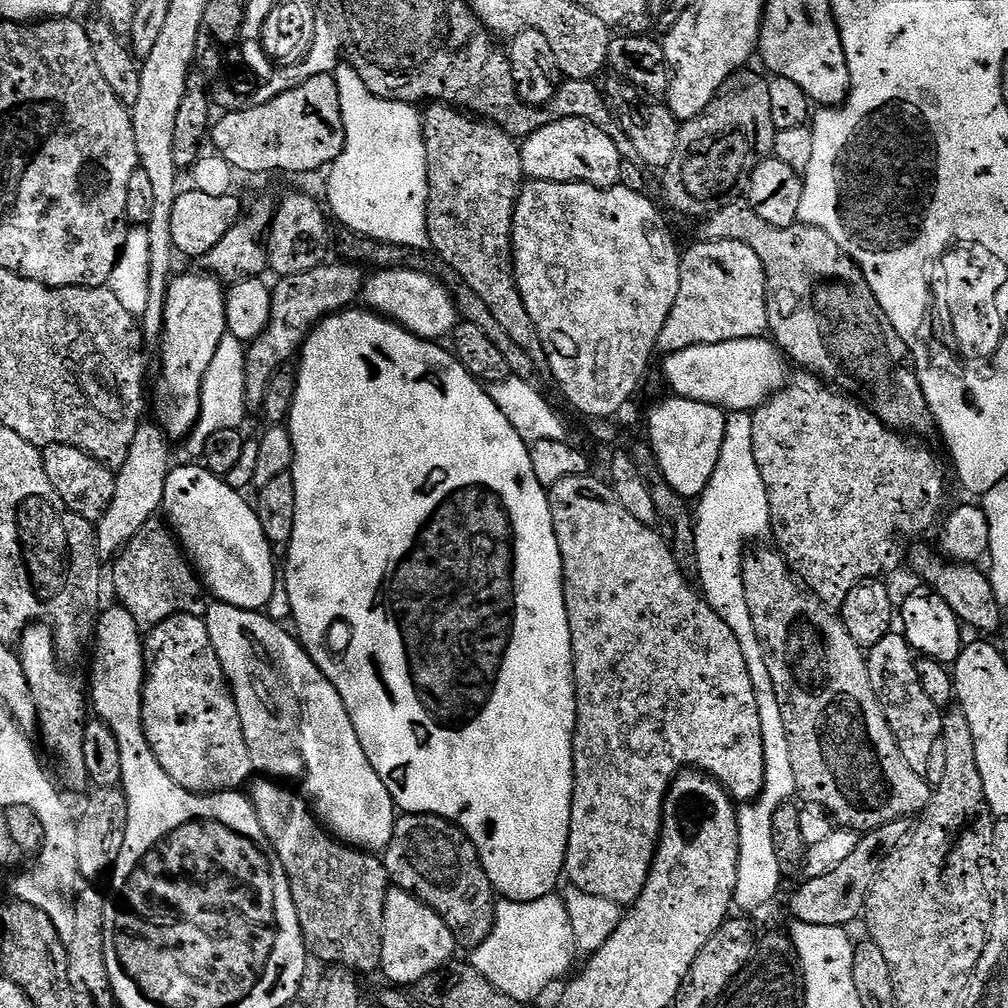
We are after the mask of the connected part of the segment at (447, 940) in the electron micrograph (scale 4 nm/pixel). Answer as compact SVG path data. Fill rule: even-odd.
M392 886L385 900L385 922L382 926L381 958L379 971L389 980L389 985L415 986L422 978L434 974L445 967L458 952L456 936L442 922L442 918L426 902L422 902L412 892Z

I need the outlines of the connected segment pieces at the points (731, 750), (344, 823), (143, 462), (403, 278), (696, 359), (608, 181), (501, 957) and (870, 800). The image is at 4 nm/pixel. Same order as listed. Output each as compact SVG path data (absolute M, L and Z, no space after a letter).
M589 474L589 475L587 475L587 476L575 476L575 477L574 477L574 478L562 478L562 482L558 482L558 483L557 483L557 484L556 484L556 485L554 485L554 487L553 487L553 488L550 488L550 489L547 489L547 493L548 493L548 501L549 501L549 502L550 502L550 518L551 518L551 519L552 519L552 521L553 521L553 522L554 522L554 538L558 538L558 550L559 550L559 551L560 551L560 557L561 557L561 558L562 558L562 566L563 566L563 567L564 567L564 601L565 601L565 602L566 602L566 614L567 614L567 615L568 615L568 621L569 621L569 622L570 622L570 634L571 634L571 635L572 635L572 669L573 669L573 670L574 670L574 674L575 674L575 675L576 675L576 737L575 737L575 738L574 738L574 742L573 742L573 743L572 743L572 757L573 757L573 758L574 758L574 782L575 782L575 783L576 783L576 797L574 797L574 798L573 798L573 799L572 799L572 813L571 813L571 814L570 814L570 838L569 838L569 839L568 839L568 845L567 845L567 846L566 846L566 858L565 858L565 859L564 859L564 876L565 876L565 877L566 877L566 880L569 880L569 881L568 881L568 882L567 882L567 883L568 883L568 884L569 884L569 885L571 885L571 887L573 887L573 888L577 888L577 889L578 889L578 890L582 890L582 891L583 891L583 892L585 892L585 893L586 893L586 894L594 894L594 895L595 895L595 896L597 896L597 897L598 897L598 898L606 898L606 899L607 899L607 900L609 900L609 901L610 901L610 902L614 902L614 903L615 903L615 904L619 904L619 905L621 905L621 906L631 906L631 905L633 905L633 904L635 904L635 902L636 902L636 900L637 900L637 899L638 899L638 897L639 897L639 896L641 896L641 895L642 895L642 893L644 893L644 887L645 887L645 886L646 886L646 878L647 878L647 877L648 877L648 875L649 875L649 874L650 874L650 870L651 870L651 869L652 869L652 859L653 859L653 858L654 858L654 857L655 857L655 856L656 856L656 847L657 847L657 846L659 846L659 844L660 844L660 827L661 827L661 826L662 826L662 822L663 822L663 821L664 821L664 800L665 800L665 798L667 798L667 796L668 796L668 789L669 789L669 788L671 788L671 787L672 787L672 782L673 782L673 780L675 780L675 779L676 779L676 777L677 777L677 776L679 776L679 775L680 775L680 773L681 773L681 772L683 772L683 771L685 771L685 769L687 769L687 768L688 768L688 767L689 767L689 766L691 766L691 767L692 767L692 768L693 768L693 769L696 769L696 770L699 770L699 771L702 771L702 772L707 772L707 773L709 773L709 774L711 774L711 776L712 776L712 777L713 777L713 778L714 778L714 779L716 779L716 780L719 780L719 782L720 782L720 784L721 784L721 785L722 785L722 787L723 787L723 788L724 788L724 789L726 789L726 791L728 791L728 795L729 795L729 796L731 796L731 797L732 797L732 799L733 799L733 801L736 801L736 802L752 802L752 801L754 801L754 800L756 800L756 798L757 798L757 797L758 797L758 796L759 796L759 795L760 795L760 791L761 791L761 790L762 790L762 786L763 786L763 785L764 785L764 771L765 771L765 770L766 770L766 758L765 758L765 757L764 757L764 755L763 755L763 754L762 754L762 721L761 721L761 720L760 720L760 719L758 719L758 698L754 698L754 682L750 682L750 670L746 670L746 658L745 658L745 657L744 657L744 655L743 655L743 654L742 654L742 646L738 646L738 638L734 638L734 630L730 630L730 626L726 626L726 622L722 622L722 618L718 618L718 614L717 614L717 613L716 613L716 612L715 612L715 610L713 610L713 609L712 609L712 608L711 608L711 606L709 606L709 605L708 605L708 601L707 601L707 600L705 600L705 599L704 599L704 597L703 597L703 595L701 595L701 593L700 593L700 592L699 592L699 591L697 591L697 589L696 589L696 588L695 588L695 587L694 587L694 584L693 584L693 588L694 588L694 589L692 589L692 584L691 584L691 582L690 582L690 581L688 581L688 580L684 580L684 576L686 576L686 572L685 572L685 569L683 569L683 568L680 568L680 567L679 567L679 566L678 566L678 562L677 562L677 561L676 561L676 559L675 559L675 558L674 558L674 554L673 554L673 553L672 553L672 551L671 551L671 550L669 550L669 549L668 549L668 547L667 547L667 546L666 546L666 542L665 542L665 541L664 541L664 540L663 540L663 539L662 539L662 538L661 538L661 537L660 537L660 534L659 534L659 531L657 531L657 529L656 529L656 528L655 528L655 527L652 527L652 526L649 526L649 525L647 525L647 524L643 524L643 523L642 523L642 522L638 522L638 518L634 518L634 514L630 514L630 510L626 510L626 506L622 506L622 502L618 502L618 498L617 498L617 497L616 497L616 491L614 491L614 489L612 489L612 486L611 486L611 483L608 483L608 482L605 482L605 481L604 481L604 484L603 484L603 482L602 482L602 481L600 481L600 480L595 480L595 478L594 478L594 476L595 476L595 475L592 475L592 474Z
M212 602L206 619L210 642L214 642L218 662L222 662L238 706L253 769L280 782L300 784L299 791L306 797L316 819L336 840L367 853L383 853L392 841L398 809L390 790L386 790L382 778L378 778L374 766L370 766L366 750L362 750L362 742L358 742L358 734L354 734L354 722L350 722L350 714L346 714L346 706L342 706L342 698L338 698L338 690L320 673L299 639L263 611L247 612L238 606Z
M152 422L141 423L134 434L134 442L130 442L126 462L115 473L114 498L104 517L95 525L96 551L101 557L112 558L119 554L130 538L134 538L134 534L138 534L138 530L142 530L142 526L146 526L161 511L170 471L168 447L170 444L162 429Z
M386 268L376 270L365 279L363 299L368 299L367 307L371 311L394 321L395 324L413 332L424 340L440 342L451 337L458 323L456 301L452 299L441 280L428 272L415 272L412 268Z
M768 338L690 346L686 350L669 352L663 359L664 380L675 395L694 402L718 404L729 413L755 412L786 383L785 357Z
M579 116L574 118L566 118L565 120L553 120L551 124L543 124L539 130L532 132L529 136L523 137L520 144L520 157L522 158L522 166L524 167L524 174L528 180L545 180L546 182L558 182L559 184L589 184L595 188L615 188L620 183L620 165L622 163L622 157L615 139L610 135L607 136L603 132L599 123L590 120L581 120Z
M556 894L534 902L501 899L496 905L496 917L490 934L478 947L471 949L470 956L472 956L470 957L472 967L478 969L494 987L502 990L502 994L525 1002L536 1000L555 980L563 981L569 975L567 972L572 968L572 959L578 956L576 935L572 929L572 918L568 914L568 907Z
M775 547L755 548L745 551L742 586L746 590L746 602L750 610L750 618L754 622L754 630L758 634L758 642L764 651L766 670L770 670L770 682L774 682L774 694L778 694L778 707L782 709L782 722L786 722L786 738L790 738L790 763L794 766L797 793L801 797L804 795L803 799L807 803L825 808L841 829L851 830L857 834L871 832L872 829L881 828L895 820L919 817L932 800L934 788L925 777L910 770L906 758L902 758L902 750L898 750L894 730L890 730L890 722L886 722L886 714L874 694L874 686L870 686L868 658L865 649L860 648L858 642L854 642L854 638L850 638L850 630L846 630L844 621L840 619L839 615L804 587L800 577L793 572L788 561L780 555Z

